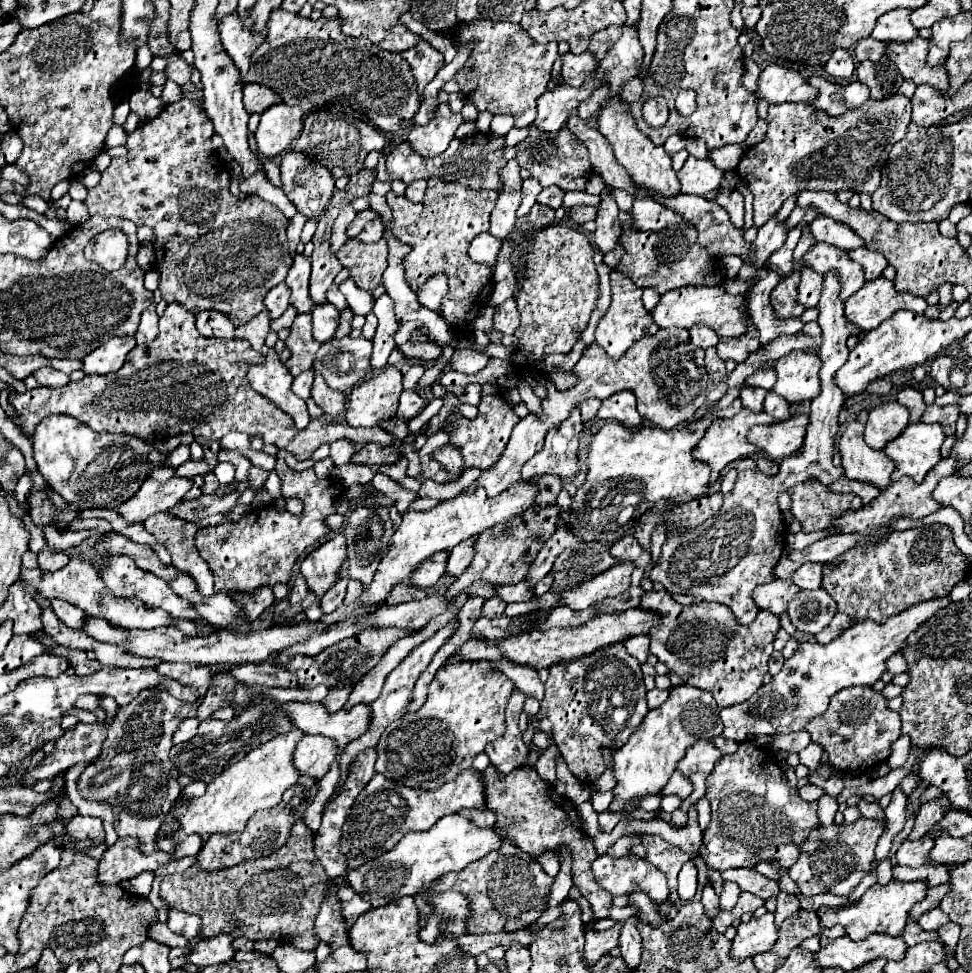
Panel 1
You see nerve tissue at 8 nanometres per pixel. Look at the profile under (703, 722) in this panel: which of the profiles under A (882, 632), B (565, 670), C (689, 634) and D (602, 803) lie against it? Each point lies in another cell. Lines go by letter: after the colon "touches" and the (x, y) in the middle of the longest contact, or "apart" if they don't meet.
A: touches (721, 721)
B: touches (633, 732)
C: touches (705, 691)
D: touches (612, 799)

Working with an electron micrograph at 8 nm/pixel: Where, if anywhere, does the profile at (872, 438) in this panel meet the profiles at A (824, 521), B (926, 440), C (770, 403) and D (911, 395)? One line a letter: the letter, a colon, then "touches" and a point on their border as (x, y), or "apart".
A: apart
B: touches (897, 436)
C: apart
D: touches (903, 406)

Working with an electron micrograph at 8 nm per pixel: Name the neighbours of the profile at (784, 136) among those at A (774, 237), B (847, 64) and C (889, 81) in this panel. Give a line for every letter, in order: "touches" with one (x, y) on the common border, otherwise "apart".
A: touches (766, 221)
B: apart
C: touches (885, 98)

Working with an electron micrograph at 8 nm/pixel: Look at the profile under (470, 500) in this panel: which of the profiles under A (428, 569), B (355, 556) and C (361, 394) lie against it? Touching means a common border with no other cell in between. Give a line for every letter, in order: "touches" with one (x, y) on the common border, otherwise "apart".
A: touches (425, 559)
B: touches (380, 560)
C: apart

